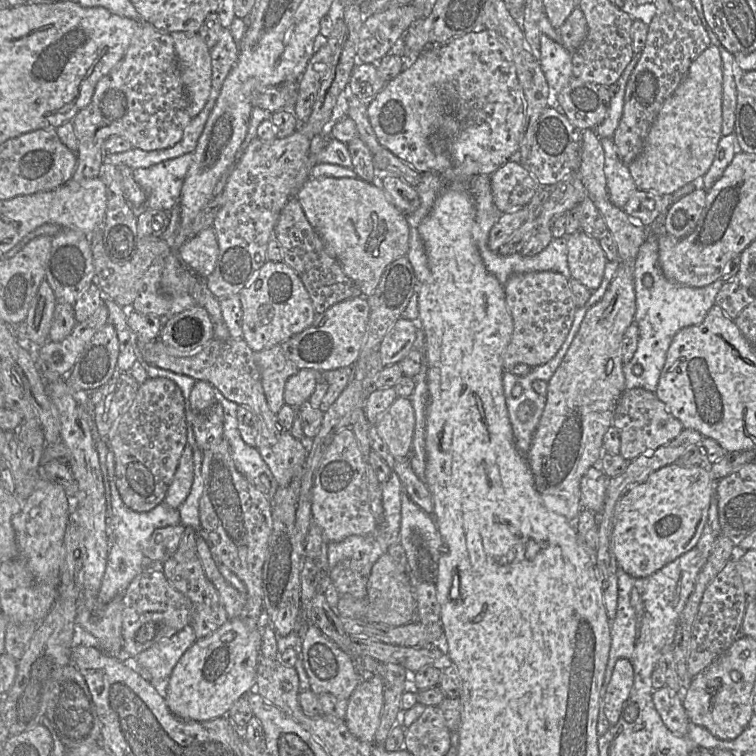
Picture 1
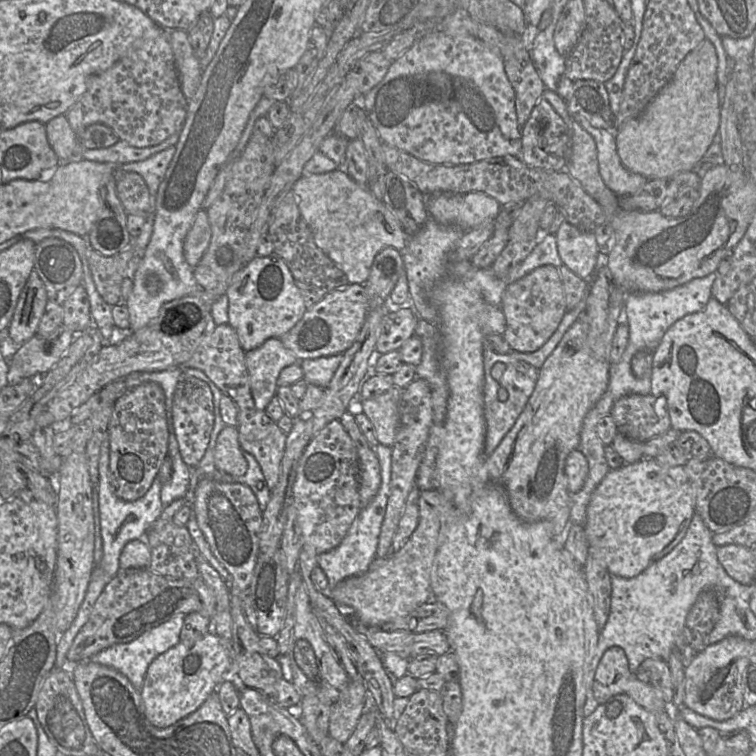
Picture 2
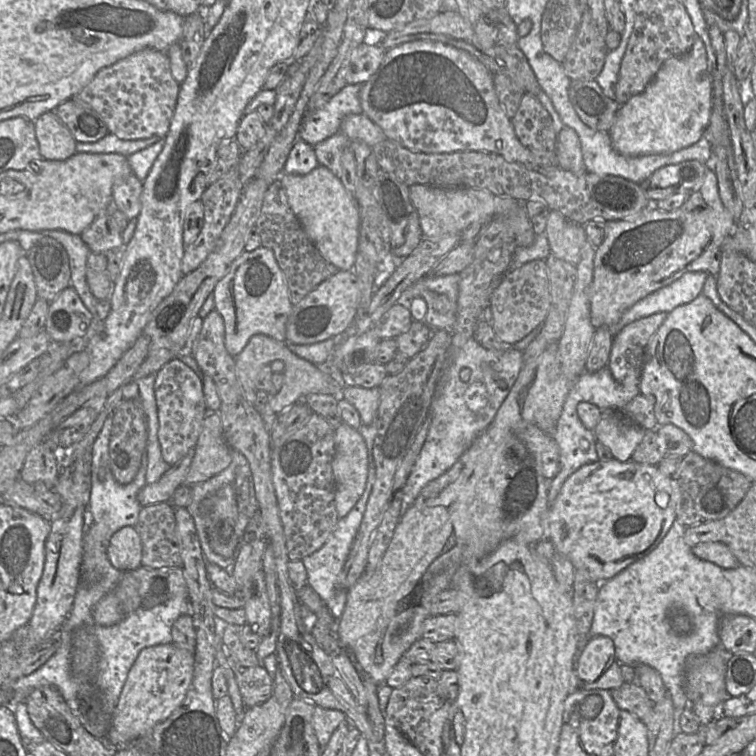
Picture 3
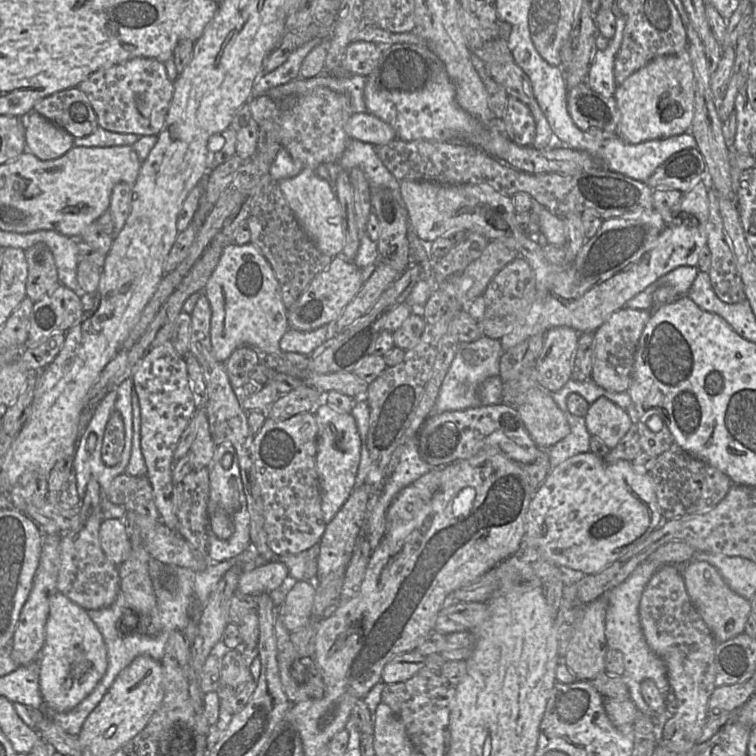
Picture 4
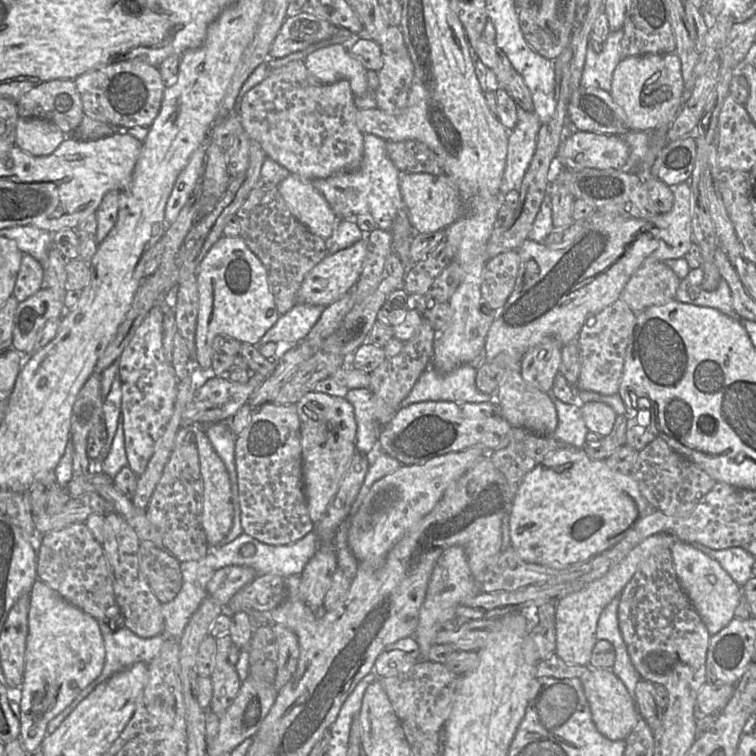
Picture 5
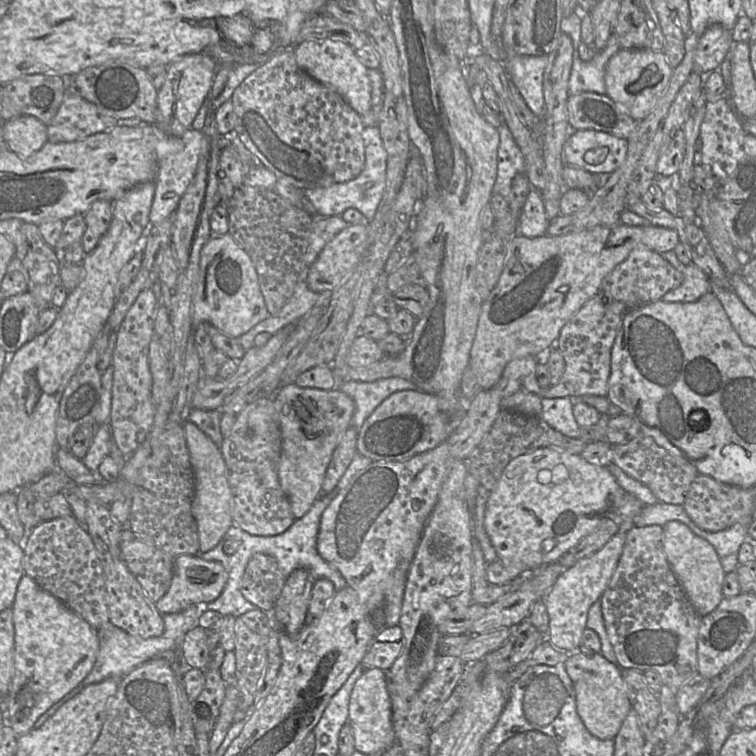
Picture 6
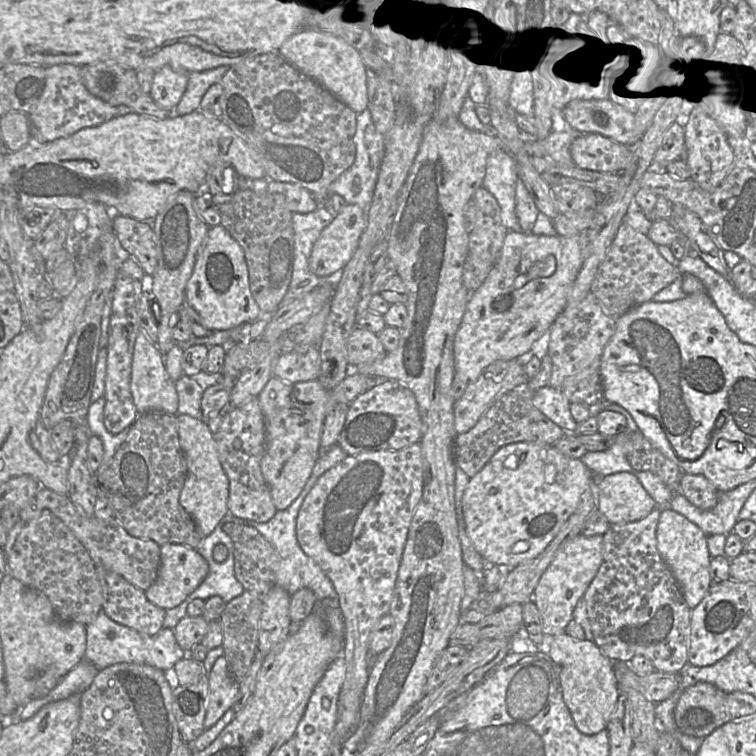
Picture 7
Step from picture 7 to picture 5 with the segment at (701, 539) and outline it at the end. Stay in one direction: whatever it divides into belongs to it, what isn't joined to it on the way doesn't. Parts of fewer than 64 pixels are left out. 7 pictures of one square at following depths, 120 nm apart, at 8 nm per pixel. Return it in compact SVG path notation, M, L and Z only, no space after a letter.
M677 540L670 548L670 554L682 590L700 615L709 634L717 634L735 618L735 610L743 596L742 587L735 583L716 560L692 544Z

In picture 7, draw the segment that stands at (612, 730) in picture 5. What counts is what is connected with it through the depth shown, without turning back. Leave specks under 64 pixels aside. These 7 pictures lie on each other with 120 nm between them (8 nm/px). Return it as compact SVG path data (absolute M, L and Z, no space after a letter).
M566 633L543 636L545 653L560 668L560 685L563 700L570 711L575 726L585 735L604 731L621 694L613 662L593 641L578 640Z

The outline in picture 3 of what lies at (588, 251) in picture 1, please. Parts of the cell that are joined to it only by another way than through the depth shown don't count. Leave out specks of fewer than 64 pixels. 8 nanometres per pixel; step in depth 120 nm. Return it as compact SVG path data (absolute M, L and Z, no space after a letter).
M550 210L544 232L551 253L576 266L581 259L581 248L588 241L582 225L571 222L555 210Z

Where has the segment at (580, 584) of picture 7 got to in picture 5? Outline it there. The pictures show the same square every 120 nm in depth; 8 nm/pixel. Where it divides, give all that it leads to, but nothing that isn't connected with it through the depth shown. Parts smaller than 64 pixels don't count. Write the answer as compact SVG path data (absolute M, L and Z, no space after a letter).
M665 533L646 538L602 578L558 600L555 612L556 654L567 663L590 666L592 651L598 640L596 635L598 620L604 608L614 598L620 596L624 587L645 559L657 551L670 550L677 540L676 536Z

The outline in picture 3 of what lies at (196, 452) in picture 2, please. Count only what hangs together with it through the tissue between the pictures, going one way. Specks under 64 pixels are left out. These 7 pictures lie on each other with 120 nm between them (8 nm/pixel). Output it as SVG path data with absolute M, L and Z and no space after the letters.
M178 357L170 360L155 373L154 394L157 406L158 440L163 459L169 465L178 463L195 448L207 415L202 380Z

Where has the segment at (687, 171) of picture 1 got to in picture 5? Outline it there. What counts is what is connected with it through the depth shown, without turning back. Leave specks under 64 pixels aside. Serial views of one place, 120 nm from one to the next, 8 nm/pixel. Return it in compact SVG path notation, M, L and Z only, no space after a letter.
M675 53L625 57L617 64L610 95L620 107L629 130L668 128L682 107L684 80L681 61Z

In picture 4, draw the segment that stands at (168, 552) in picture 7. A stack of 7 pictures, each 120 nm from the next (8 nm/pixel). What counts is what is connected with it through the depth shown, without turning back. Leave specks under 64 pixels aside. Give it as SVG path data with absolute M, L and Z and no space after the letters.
M279 560L267 561L251 570L242 571L237 585L237 593L269 593L283 586L288 577L288 568L284 563Z

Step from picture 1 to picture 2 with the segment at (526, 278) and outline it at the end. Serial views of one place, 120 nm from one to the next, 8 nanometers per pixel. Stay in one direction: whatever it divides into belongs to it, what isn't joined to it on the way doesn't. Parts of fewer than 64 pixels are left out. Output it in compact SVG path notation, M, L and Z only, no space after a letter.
M543 265L509 284L500 303L506 319L502 337L509 346L522 353L540 349L554 334L567 312L562 280L558 267Z

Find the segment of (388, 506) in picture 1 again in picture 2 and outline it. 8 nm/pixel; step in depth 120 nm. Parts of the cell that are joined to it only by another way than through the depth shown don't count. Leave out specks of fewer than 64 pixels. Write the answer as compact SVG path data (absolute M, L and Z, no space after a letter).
M381 443L372 446L372 450L379 460L381 470L381 485L377 494L361 510L342 542L334 549L320 554L317 558L318 567L323 570L328 578L329 591L332 591L340 582L366 572L377 557L379 536L391 495L392 453L390 447L386 447Z

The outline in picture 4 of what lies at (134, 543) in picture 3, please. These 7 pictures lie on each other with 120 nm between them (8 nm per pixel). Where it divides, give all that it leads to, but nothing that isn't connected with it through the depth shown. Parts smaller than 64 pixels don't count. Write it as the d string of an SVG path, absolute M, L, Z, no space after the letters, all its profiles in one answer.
M114 518L105 519L100 526L99 538L104 553L115 566L130 556L130 528L125 522Z

